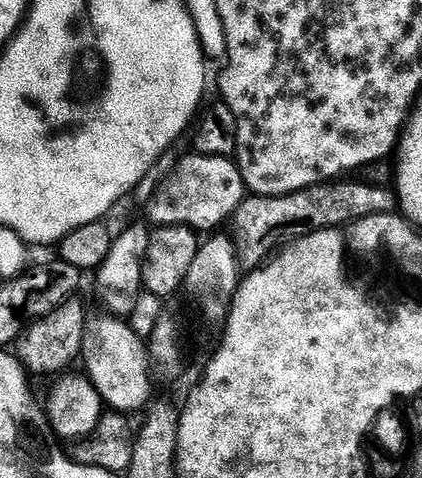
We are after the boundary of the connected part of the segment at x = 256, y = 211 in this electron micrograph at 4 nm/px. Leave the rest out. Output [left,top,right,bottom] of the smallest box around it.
[232,179,396,271]

